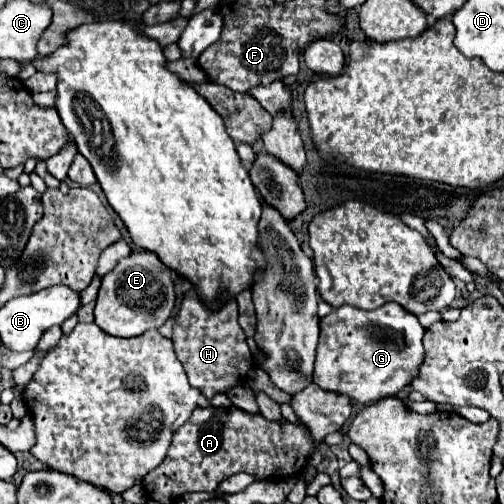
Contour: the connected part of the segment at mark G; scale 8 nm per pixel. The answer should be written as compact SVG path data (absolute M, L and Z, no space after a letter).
M387 302L377 310L339 306L321 318L313 382L361 404L393 396L411 382L423 362L421 338L423 326L417 316L397 302Z

